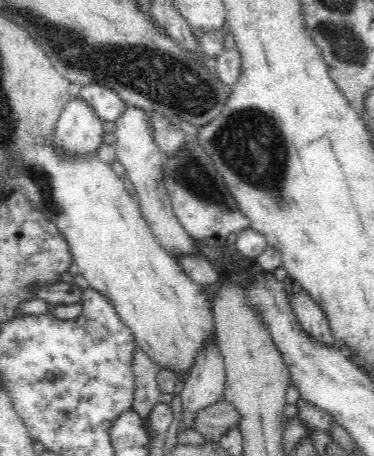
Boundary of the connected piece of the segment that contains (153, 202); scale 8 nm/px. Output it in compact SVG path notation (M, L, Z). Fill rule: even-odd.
M126 105L122 114L114 120L112 133L115 136L112 146L116 151L117 160L126 172L125 181L133 191L139 209L154 233L156 241L174 258L183 255L200 255L195 240L186 232L173 211L171 198L164 182L163 156L155 143L148 111L137 106Z

